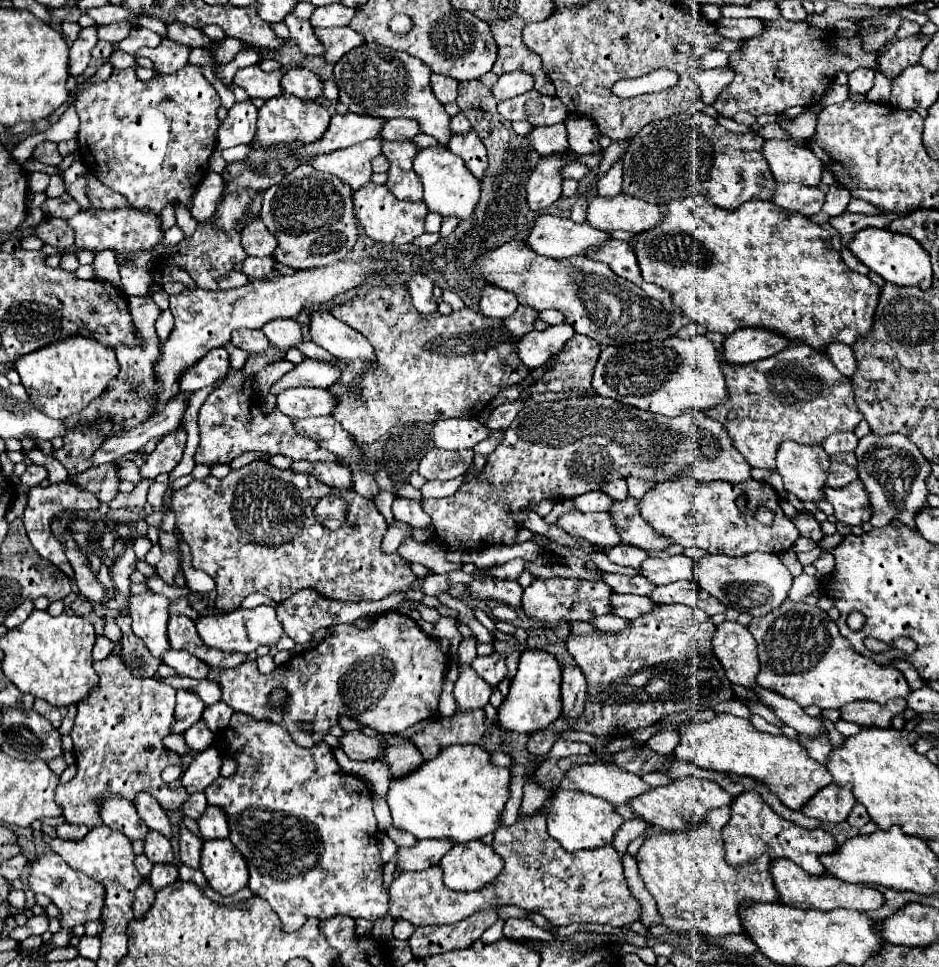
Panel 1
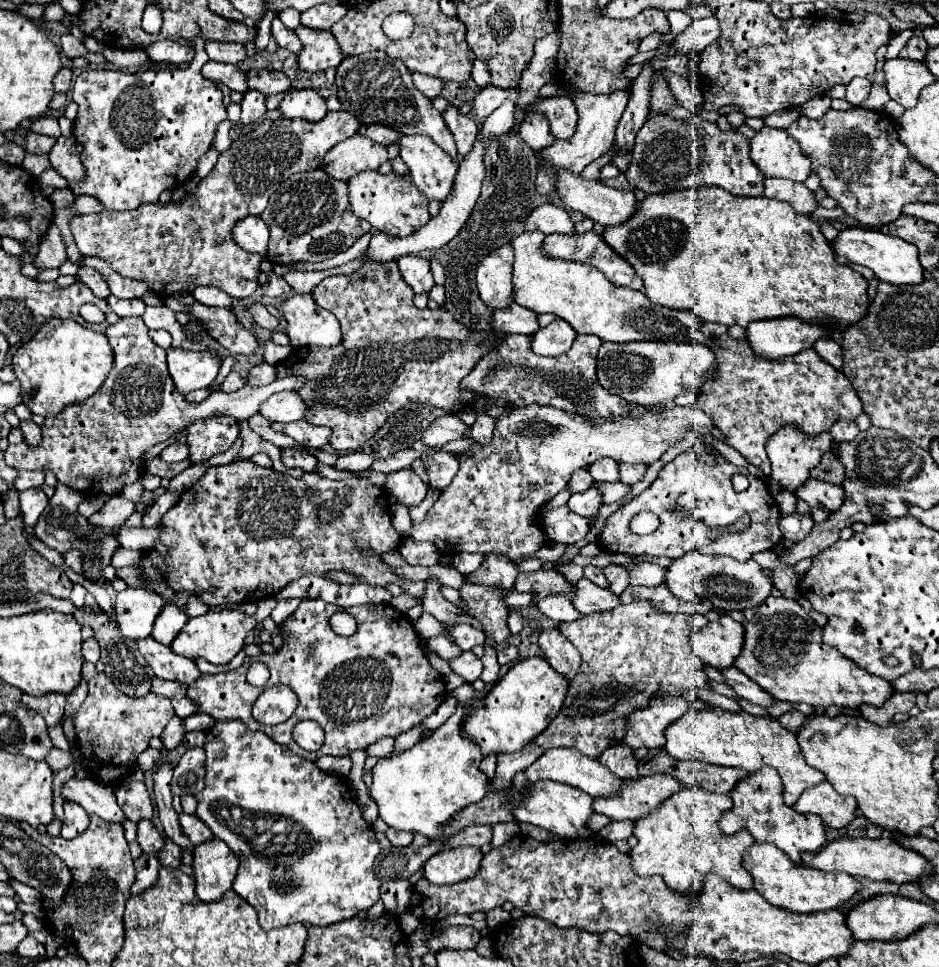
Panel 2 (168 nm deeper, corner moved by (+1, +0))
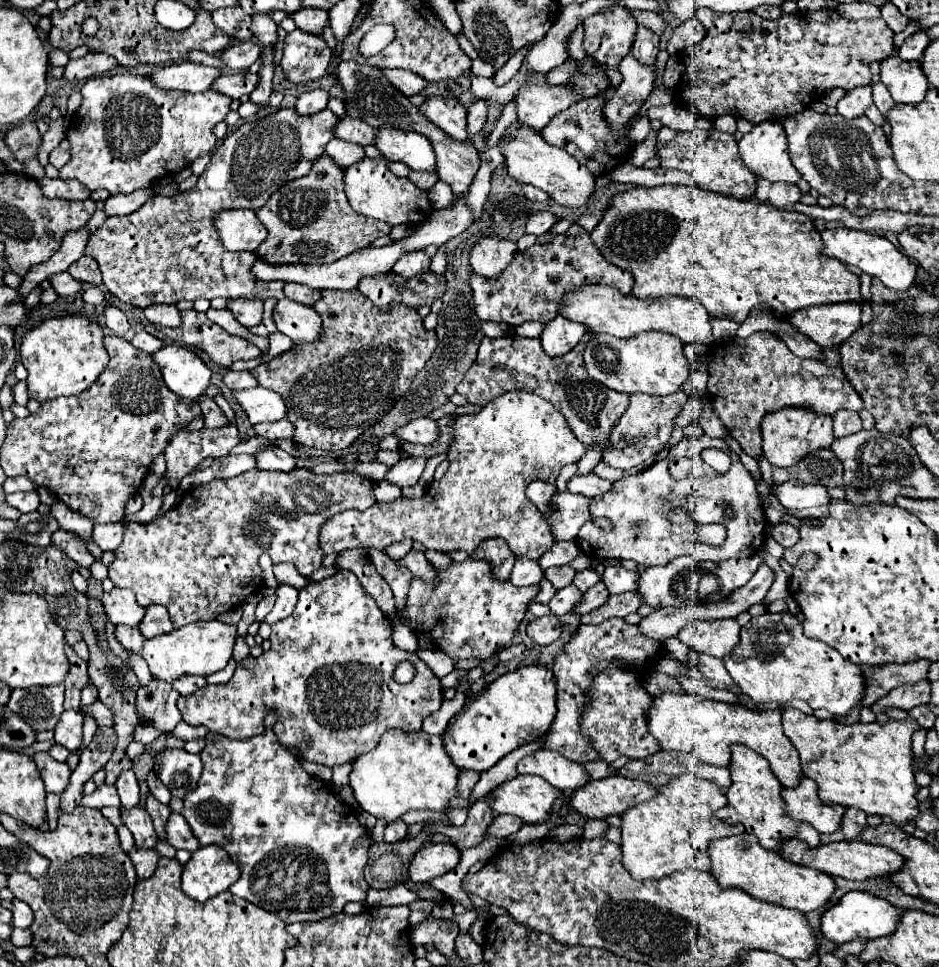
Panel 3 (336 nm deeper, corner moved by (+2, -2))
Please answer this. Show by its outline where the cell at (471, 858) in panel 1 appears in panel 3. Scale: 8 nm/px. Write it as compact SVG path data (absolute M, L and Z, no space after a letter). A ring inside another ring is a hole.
M452 843L422 845L408 865L410 881L424 883L452 871L460 861L460 851Z

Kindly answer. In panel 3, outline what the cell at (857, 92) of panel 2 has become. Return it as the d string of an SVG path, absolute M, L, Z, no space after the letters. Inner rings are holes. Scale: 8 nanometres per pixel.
M866 85L866 87L856 87L852 91L848 91L836 105L838 113L846 119L856 119L856 117L862 117L866 107L870 107L874 101L872 101L872 87Z

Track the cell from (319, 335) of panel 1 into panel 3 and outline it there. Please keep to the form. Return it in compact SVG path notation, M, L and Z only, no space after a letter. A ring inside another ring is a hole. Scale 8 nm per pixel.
M282 299L276 303L272 319L278 331L294 339L294 343L314 343L322 333L320 315L314 309L298 305L290 299Z

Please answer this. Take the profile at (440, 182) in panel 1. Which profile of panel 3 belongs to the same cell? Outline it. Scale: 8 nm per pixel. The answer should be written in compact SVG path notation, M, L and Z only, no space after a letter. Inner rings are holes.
M380 127L374 145L388 161L402 161L414 171L434 171L436 157L430 141L414 131Z

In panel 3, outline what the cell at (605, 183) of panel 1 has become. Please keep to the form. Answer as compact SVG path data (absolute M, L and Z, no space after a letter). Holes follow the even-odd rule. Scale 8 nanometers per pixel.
M638 25L638 33L632 45L632 55L642 63L652 65L658 55L658 35L652 29Z

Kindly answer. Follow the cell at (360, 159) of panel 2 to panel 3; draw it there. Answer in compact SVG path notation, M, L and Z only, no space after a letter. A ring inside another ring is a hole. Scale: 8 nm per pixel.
M332 139L328 145L326 145L326 153L342 167L350 167L354 163L358 163L362 157L364 157L364 149L356 143L348 143L348 141L342 141L342 139Z

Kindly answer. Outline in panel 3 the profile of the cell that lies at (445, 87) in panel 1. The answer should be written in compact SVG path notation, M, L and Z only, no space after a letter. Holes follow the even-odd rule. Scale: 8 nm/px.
M380 69L380 73L384 73L384 79L400 93L404 93L406 97L420 93L428 83L424 79L420 79L418 75L414 75L412 71L404 71L404 69Z

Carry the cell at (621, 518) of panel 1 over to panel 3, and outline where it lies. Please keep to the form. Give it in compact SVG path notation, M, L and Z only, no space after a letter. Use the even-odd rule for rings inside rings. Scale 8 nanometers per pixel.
M594 473L574 475L574 477L568 481L568 491L570 491L570 493L580 493L580 495L586 495L586 497L590 497L590 499L596 497L596 495L604 495L610 487L612 487L612 481L600 479L600 477L596 477Z

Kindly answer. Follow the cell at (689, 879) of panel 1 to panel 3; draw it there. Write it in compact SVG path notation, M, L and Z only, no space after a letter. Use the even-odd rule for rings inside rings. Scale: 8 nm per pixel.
M680 773L668 785L658 787L656 797L620 815L622 865L636 879L660 879L688 867L708 871L708 843L718 837L744 833L744 825L728 825L712 815L712 809L720 809L724 805L726 795L714 783L694 773Z

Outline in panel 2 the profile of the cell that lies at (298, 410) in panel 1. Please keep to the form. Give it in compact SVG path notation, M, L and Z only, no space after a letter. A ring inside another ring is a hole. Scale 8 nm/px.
M281 391L271 395L265 403L261 403L259 413L267 417L269 421L281 421L281 423L291 423L305 419L307 403L301 399L297 391Z

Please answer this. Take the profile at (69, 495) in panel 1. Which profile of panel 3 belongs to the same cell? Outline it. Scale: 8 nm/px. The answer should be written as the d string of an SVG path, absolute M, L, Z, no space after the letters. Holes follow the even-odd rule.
M30 491L30 493L12 493L12 495L6 495L6 503L10 507L16 507L22 513L30 513L30 511L38 509L40 499L38 499L36 491Z

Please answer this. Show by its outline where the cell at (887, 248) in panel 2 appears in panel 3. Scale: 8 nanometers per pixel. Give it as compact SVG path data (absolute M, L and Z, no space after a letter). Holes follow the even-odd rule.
M824 229L820 231L820 237L824 241L824 255L826 257L834 257L846 265L856 265L860 267L864 273L868 273L870 277L880 279L888 289L894 291L904 291L914 283L914 275L916 275L916 265L902 255L886 237L876 235L876 233L864 233L864 231L854 231L854 229Z

